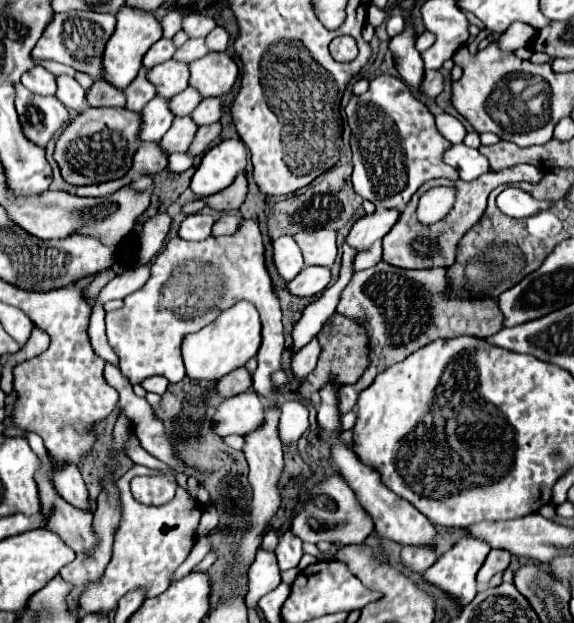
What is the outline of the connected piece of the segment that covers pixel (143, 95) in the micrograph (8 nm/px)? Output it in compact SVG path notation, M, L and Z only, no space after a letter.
M146 68L140 70L138 78L124 90L126 94L126 110L130 112L142 112L142 108L156 96L156 90L150 82L146 82Z

